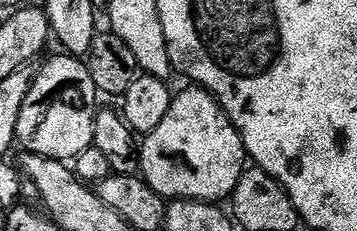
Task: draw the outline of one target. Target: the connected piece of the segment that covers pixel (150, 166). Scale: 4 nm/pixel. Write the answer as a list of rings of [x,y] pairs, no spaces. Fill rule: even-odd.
[[[186,86],[186,89],[182,93],[175,95],[170,102],[170,109],[168,114],[164,114],[164,118],[160,122],[160,126],[156,126],[156,130],[145,133],[144,139],[146,140],[142,144],[142,150],[140,146],[140,151],[136,156],[136,164],[140,169],[140,175],[143,180],[145,180],[148,186],[152,186],[152,190],[156,190],[156,194],[160,194],[164,198],[169,198],[171,201],[175,200],[196,200],[196,201],[207,201],[207,202],[222,202],[225,198],[233,197],[234,187],[236,182],[240,182],[242,173],[244,171],[244,165],[242,163],[247,163],[248,157],[246,155],[246,147],[244,142],[240,138],[240,134],[236,130],[236,126],[231,122],[230,119],[226,117],[226,111],[218,105],[218,101],[206,91],[205,88],[201,86]]]

